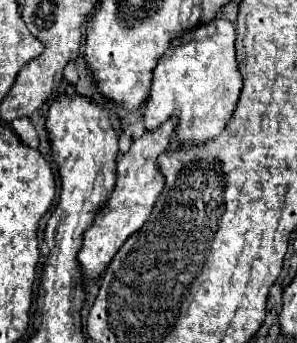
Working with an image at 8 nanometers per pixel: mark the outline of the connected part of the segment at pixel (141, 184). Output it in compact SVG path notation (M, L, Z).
M168 119L164 125L160 125L152 133L144 133L142 137L132 141L132 147L128 153L118 157L118 179L116 187L102 207L102 211L96 215L94 225L84 233L84 245L82 251L78 253L78 263L84 271L84 281L96 279L98 275L104 273L108 263L112 261L112 255L122 247L122 243L128 239L128 235L136 233L142 225L144 219L148 219L162 187L164 187L164 175L158 171L158 155L170 145L170 137L174 135L176 129L176 119Z

